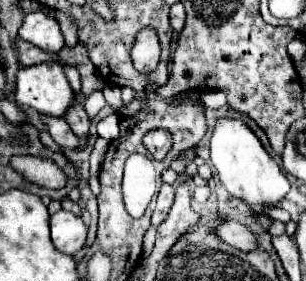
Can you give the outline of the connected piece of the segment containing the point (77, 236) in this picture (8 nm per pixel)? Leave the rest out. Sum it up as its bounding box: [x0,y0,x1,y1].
[50,211,86,255]

